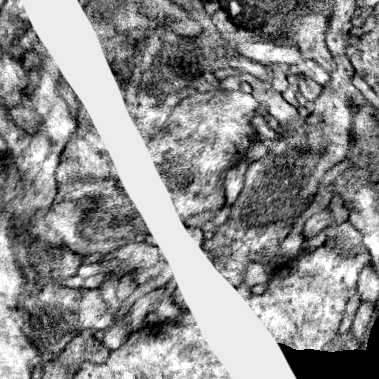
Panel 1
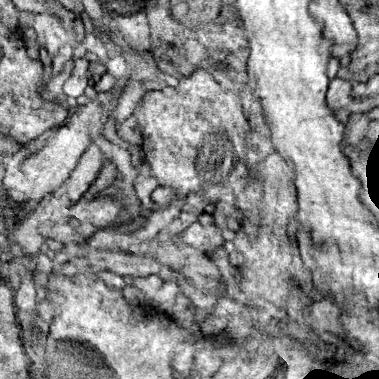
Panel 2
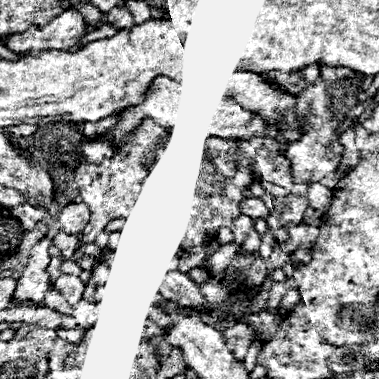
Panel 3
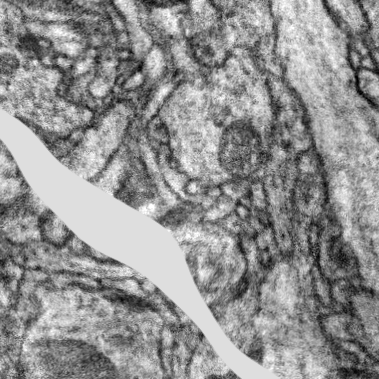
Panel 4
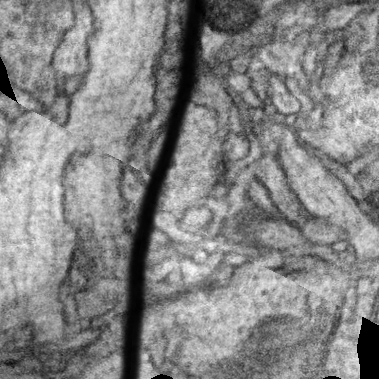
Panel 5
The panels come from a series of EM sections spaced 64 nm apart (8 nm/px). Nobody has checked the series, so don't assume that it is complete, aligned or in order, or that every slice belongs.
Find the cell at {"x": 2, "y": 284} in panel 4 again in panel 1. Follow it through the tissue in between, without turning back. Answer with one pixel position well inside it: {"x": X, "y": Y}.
{"x": 362, "y": 317}

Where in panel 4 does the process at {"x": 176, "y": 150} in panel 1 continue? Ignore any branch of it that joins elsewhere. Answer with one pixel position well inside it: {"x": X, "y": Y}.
{"x": 218, "y": 121}

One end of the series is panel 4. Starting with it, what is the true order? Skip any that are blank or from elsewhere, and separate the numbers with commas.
4, 2, 5, 3, 1

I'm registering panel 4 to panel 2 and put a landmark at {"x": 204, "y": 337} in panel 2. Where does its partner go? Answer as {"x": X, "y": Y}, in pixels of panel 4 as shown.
{"x": 181, "y": 325}

